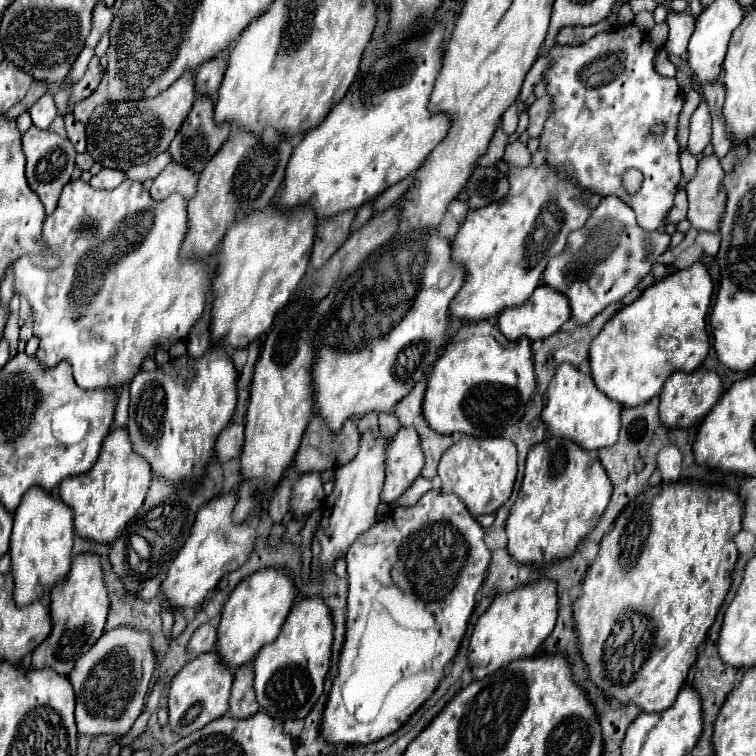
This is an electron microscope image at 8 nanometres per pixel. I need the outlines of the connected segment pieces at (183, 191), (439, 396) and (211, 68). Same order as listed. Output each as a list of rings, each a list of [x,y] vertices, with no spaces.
[[[171,162],[155,180],[149,190],[153,200],[165,200],[169,194],[179,192],[185,200],[193,198],[193,192],[197,188],[199,174],[191,168],[183,168],[177,162]]]
[[[483,320],[473,326],[463,326],[447,344],[441,358],[433,364],[431,374],[427,376],[427,392],[423,400],[423,416],[427,424],[437,434],[467,434],[473,438],[495,438],[503,436],[509,426],[517,424],[531,406],[531,394],[535,390],[535,370],[533,370],[533,352],[531,342],[505,340],[499,328]]]
[[[225,52],[211,58],[211,60],[207,60],[205,64],[201,64],[195,72],[195,90],[197,90],[197,94],[205,94],[205,96],[215,98],[217,90],[219,90],[219,84],[225,76],[225,68],[227,68]]]

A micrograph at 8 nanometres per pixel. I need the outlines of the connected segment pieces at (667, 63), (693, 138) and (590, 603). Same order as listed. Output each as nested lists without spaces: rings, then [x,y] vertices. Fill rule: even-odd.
[[[659,50],[659,52],[657,52],[655,70],[657,70],[661,76],[665,76],[665,78],[675,78],[675,74],[677,74],[677,70],[675,70],[675,66],[671,64],[671,60],[667,58],[665,50]]]
[[[703,100],[691,116],[691,134],[689,134],[689,152],[693,156],[701,154],[703,148],[711,142],[711,112]]]
[[[671,482],[671,484],[659,484],[653,488],[647,488],[645,492],[641,492],[637,498],[633,498],[623,512],[617,516],[611,532],[601,540],[601,548],[599,554],[595,558],[595,562],[589,566],[587,576],[583,580],[583,592],[579,596],[579,600],[573,604],[575,610],[575,624],[577,624],[577,636],[579,636],[579,646],[581,646],[581,654],[583,660],[587,664],[589,670],[589,678],[613,700],[617,702],[633,702],[637,704],[641,710],[645,712],[659,712],[669,708],[677,694],[679,688],[683,686],[687,672],[691,668],[691,664],[697,658],[697,648],[701,646],[701,642],[705,640],[711,624],[715,622],[715,616],[731,588],[731,570],[735,568],[737,562],[737,548],[733,544],[737,532],[741,530],[741,520],[743,520],[743,500],[739,498],[739,494],[721,488],[721,486],[707,486],[707,484],[699,484],[699,482]]]

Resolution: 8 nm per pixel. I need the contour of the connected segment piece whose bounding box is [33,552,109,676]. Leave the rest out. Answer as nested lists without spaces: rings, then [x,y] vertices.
[[[79,554],[71,562],[69,574],[51,590],[51,634],[33,650],[33,668],[53,668],[67,676],[81,654],[101,638],[109,612],[109,596],[103,582],[101,560],[95,554]]]

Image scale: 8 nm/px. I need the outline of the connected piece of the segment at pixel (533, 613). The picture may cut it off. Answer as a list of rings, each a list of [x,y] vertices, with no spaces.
[[[539,580],[533,584],[517,586],[511,592],[495,596],[491,606],[479,616],[473,634],[471,634],[471,644],[469,644],[469,666],[473,668],[473,674],[477,680],[485,678],[487,674],[499,670],[501,666],[517,660],[517,658],[527,658],[537,652],[537,648],[543,644],[543,640],[551,634],[553,626],[557,620],[557,584],[553,580]]]

